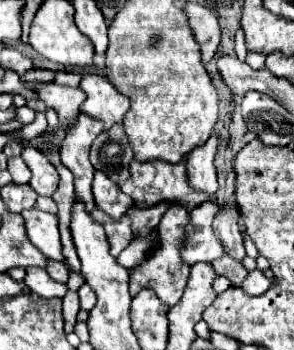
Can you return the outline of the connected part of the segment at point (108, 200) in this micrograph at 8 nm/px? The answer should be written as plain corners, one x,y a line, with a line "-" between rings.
95,171
93,197
95,205
113,219
119,219
133,205
131,197
127,197
103,171

